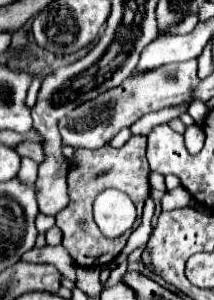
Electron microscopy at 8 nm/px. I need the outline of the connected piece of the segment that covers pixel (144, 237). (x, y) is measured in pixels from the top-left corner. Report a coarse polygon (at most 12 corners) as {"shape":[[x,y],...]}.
{"shape":[[147,198],[141,224],[131,232],[117,262],[149,240],[155,204]]}

